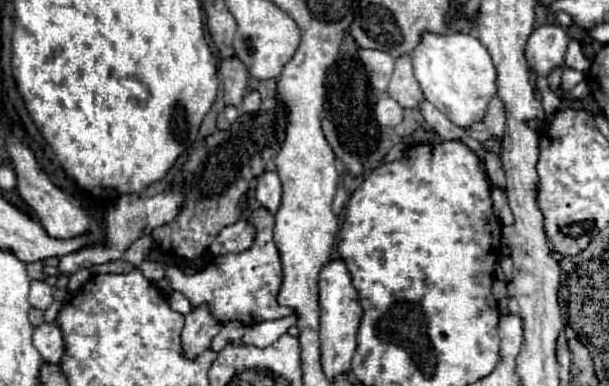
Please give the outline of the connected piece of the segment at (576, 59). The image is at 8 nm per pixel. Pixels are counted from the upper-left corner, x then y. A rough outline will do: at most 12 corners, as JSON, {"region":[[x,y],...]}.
{"region":[[575,39],[569,43],[565,65],[587,73],[589,59]]}

